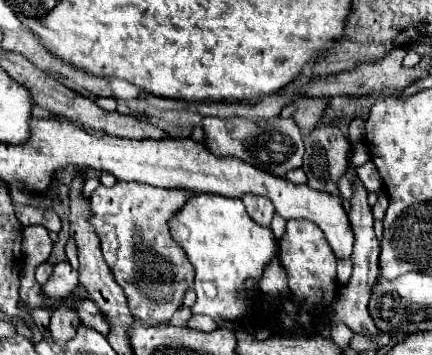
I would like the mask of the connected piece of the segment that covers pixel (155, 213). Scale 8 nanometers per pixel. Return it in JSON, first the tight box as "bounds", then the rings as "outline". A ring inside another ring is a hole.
{"bounds":[90,182,194,326],"outline":[[[116,182],[112,188],[100,186],[90,196],[90,222],[102,242],[104,260],[128,298],[130,313],[146,326],[168,322],[182,306],[186,290],[192,288],[194,268],[168,230],[170,218],[192,196],[188,190],[164,190],[140,182]]]}

